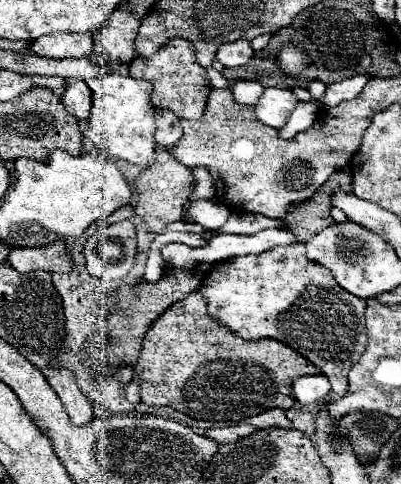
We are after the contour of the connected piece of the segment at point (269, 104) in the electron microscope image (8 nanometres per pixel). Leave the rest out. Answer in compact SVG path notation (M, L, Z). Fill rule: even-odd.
M268 87L264 89L262 97L256 101L254 111L256 117L274 129L280 129L286 125L292 109L298 105L296 95L290 89L276 89L276 87Z

